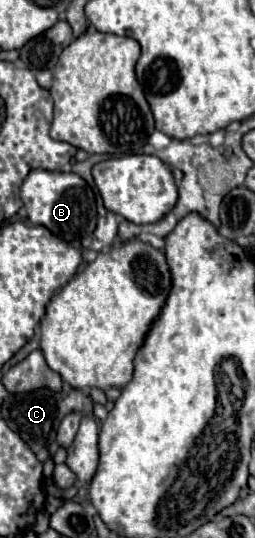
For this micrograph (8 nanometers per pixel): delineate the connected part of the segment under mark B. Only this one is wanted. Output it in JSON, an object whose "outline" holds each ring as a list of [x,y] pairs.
{"outline":[[[31,170],[21,186],[21,200],[27,210],[31,224],[45,226],[51,234],[65,240],[67,244],[79,244],[83,236],[89,236],[97,224],[95,194],[91,186],[73,172],[51,172]]]}

